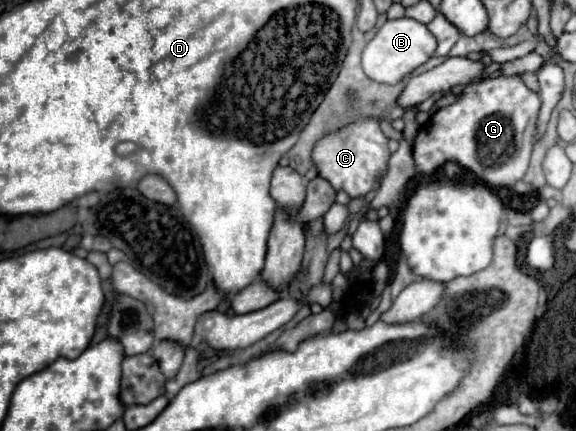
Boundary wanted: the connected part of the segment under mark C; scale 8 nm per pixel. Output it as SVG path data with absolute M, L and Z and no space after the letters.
M358 119L356 123L344 127L338 133L330 133L328 137L320 139L312 153L314 165L318 167L320 177L332 183L332 187L344 189L352 199L364 197L378 175L384 175L388 169L388 139L384 137L380 123L376 119Z

